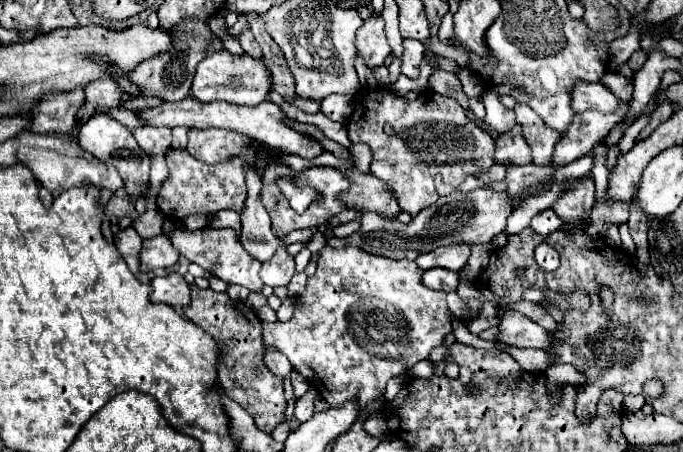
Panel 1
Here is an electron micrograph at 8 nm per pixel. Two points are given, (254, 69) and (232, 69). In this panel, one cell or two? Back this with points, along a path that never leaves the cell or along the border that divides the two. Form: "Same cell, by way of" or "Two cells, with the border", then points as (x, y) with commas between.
Same cell, by way of (243, 70)

